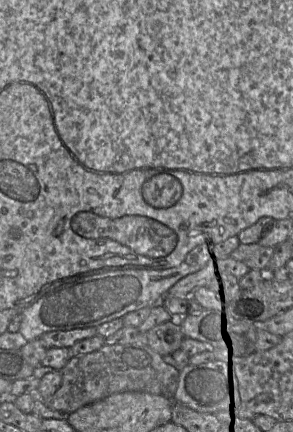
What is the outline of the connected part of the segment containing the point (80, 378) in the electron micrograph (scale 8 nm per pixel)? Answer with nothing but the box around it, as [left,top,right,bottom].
[42,344,179,415]

